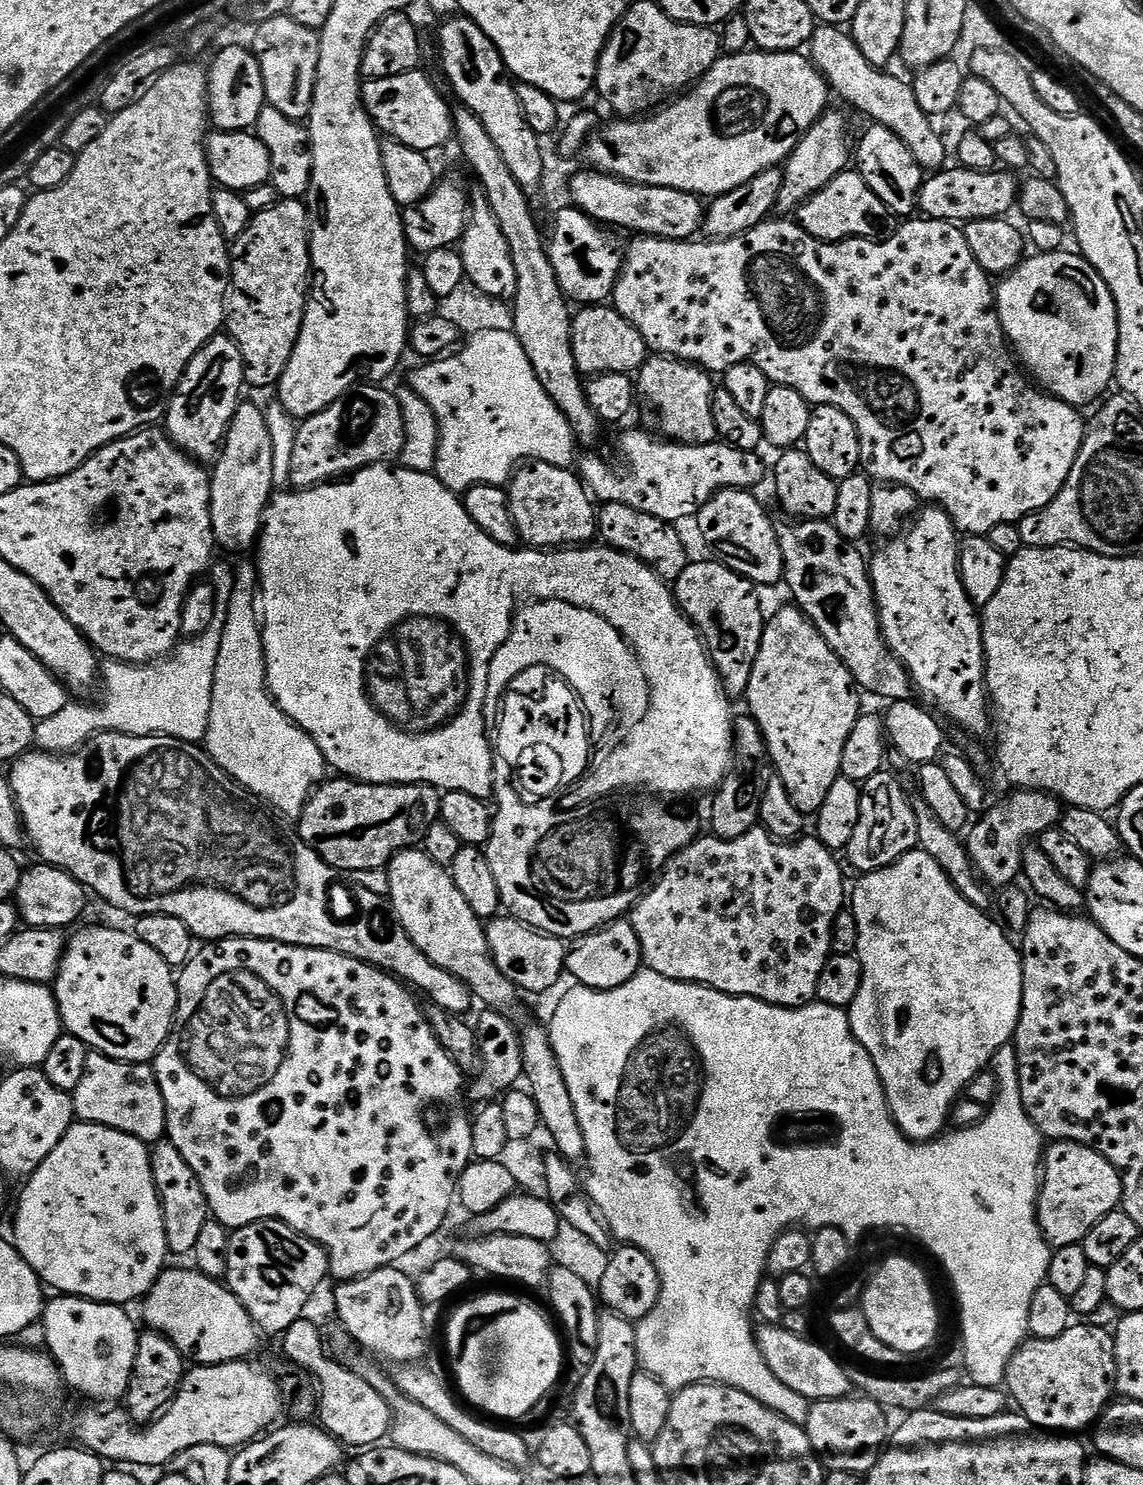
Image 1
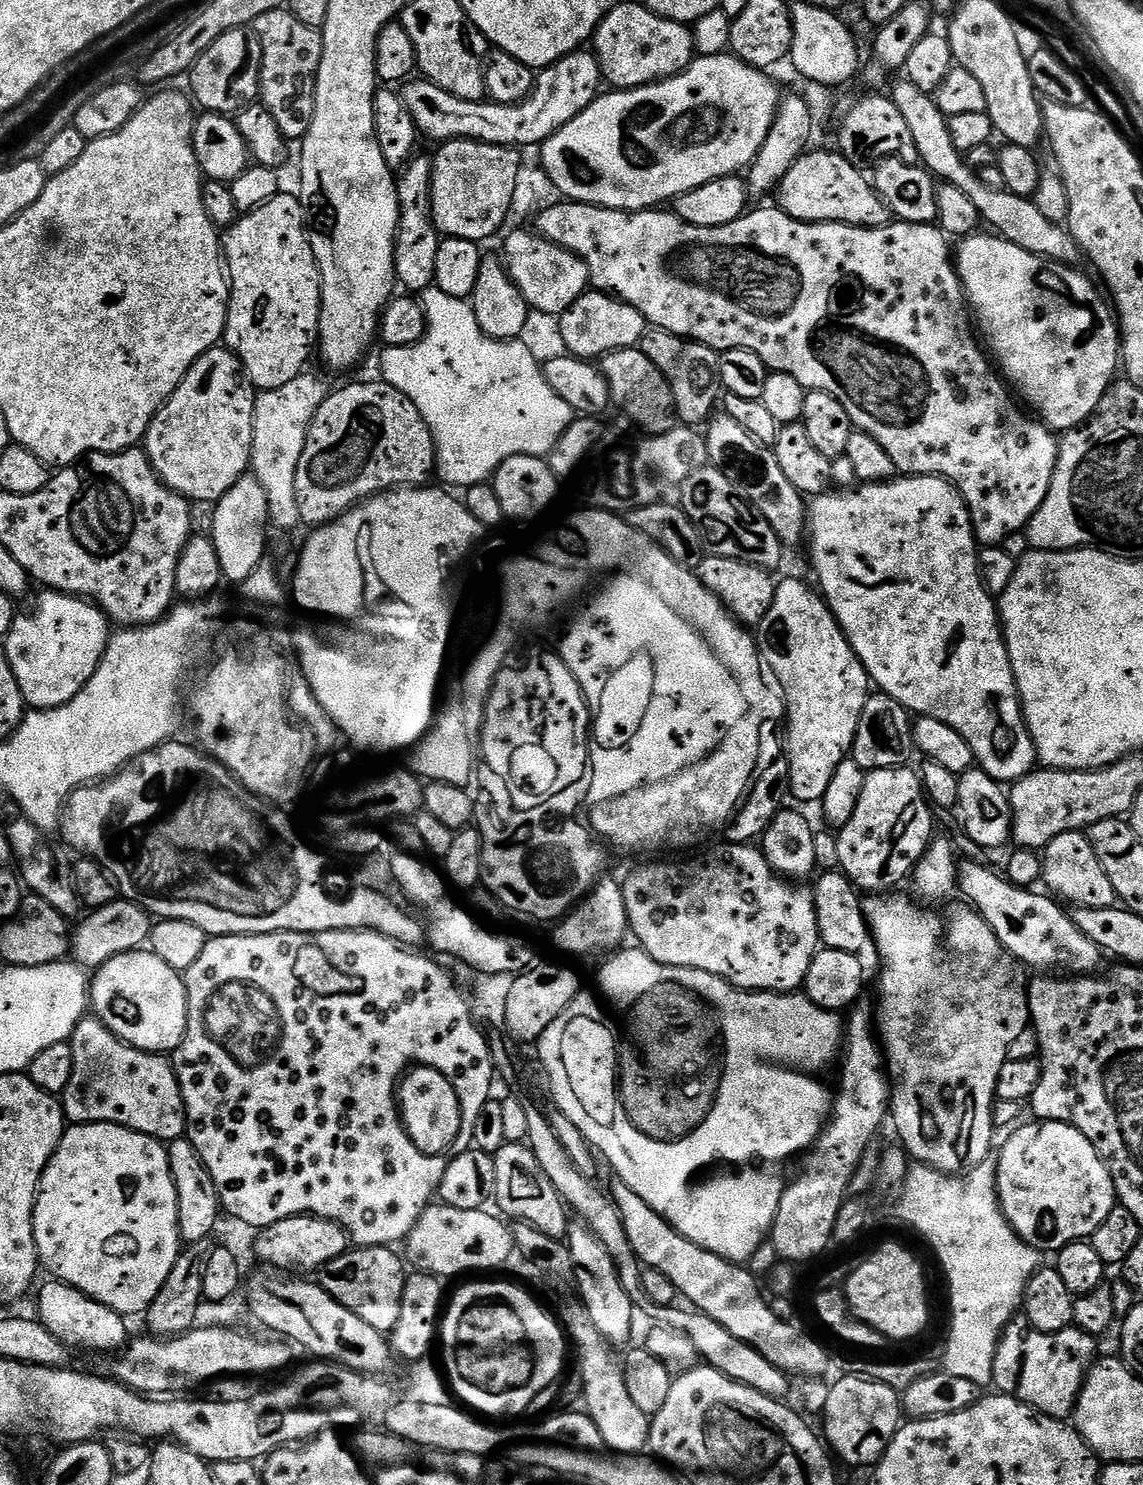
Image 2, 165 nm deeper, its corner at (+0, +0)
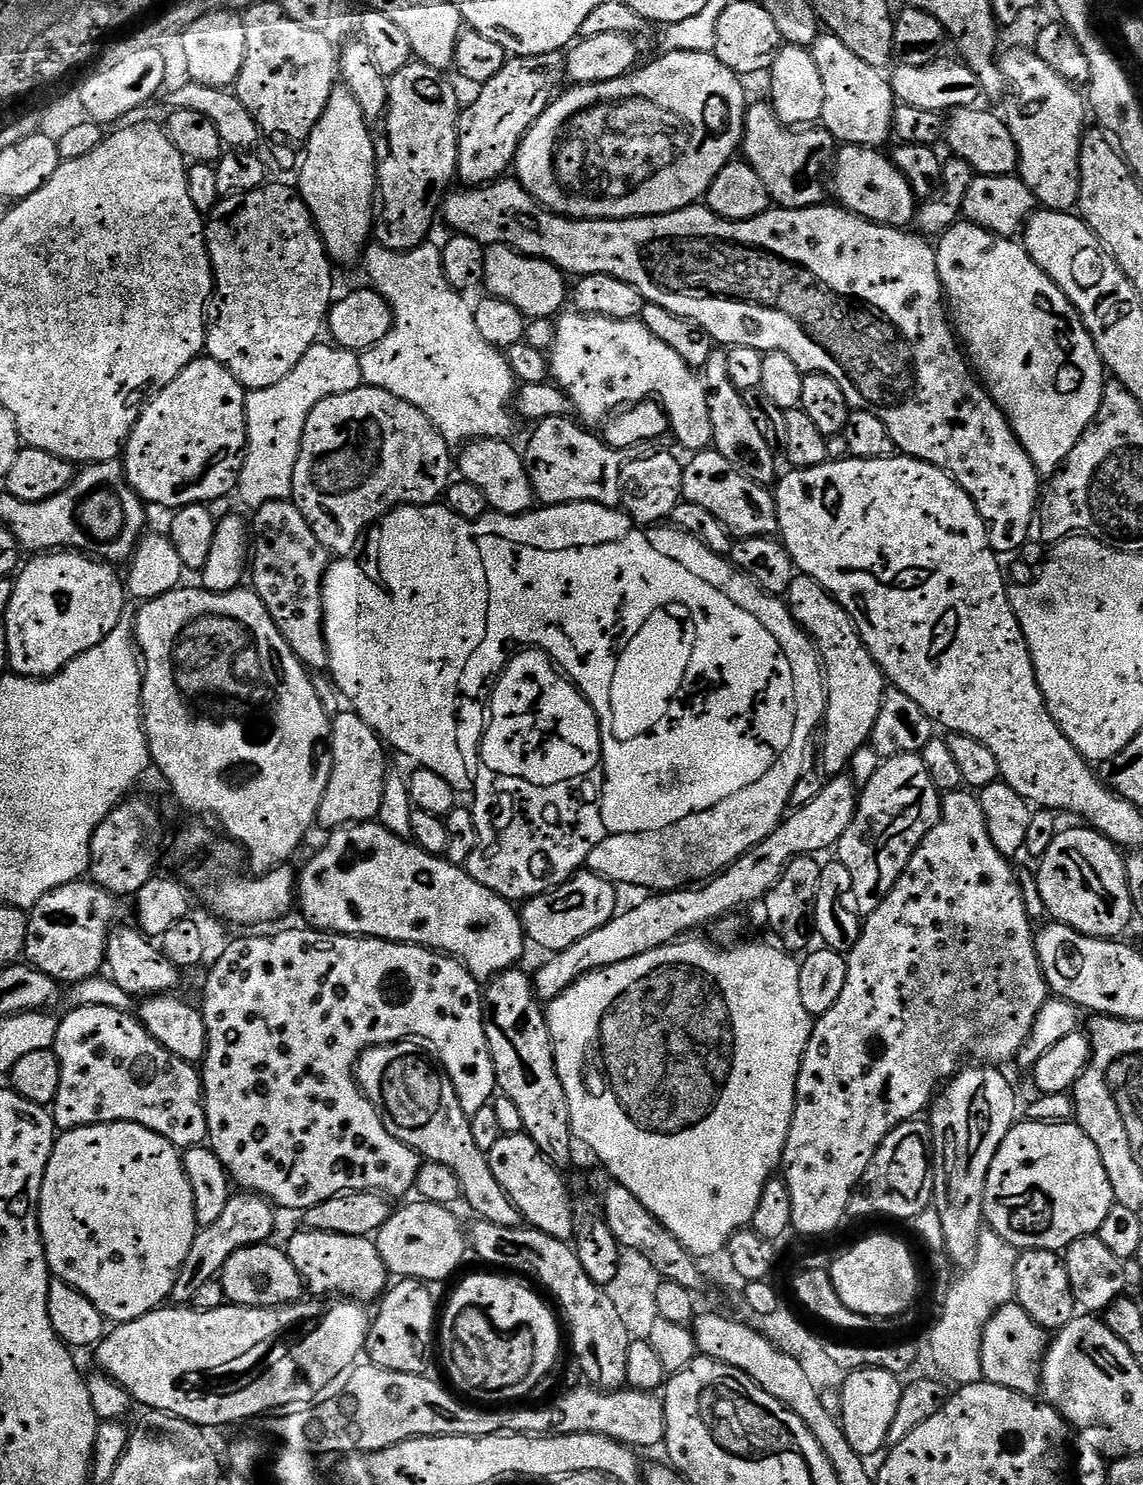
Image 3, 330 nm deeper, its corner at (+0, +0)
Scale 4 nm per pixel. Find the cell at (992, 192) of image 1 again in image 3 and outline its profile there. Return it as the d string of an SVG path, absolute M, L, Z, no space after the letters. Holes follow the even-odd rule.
M853 144L841 147L834 157L830 184L836 187L836 196L840 199L837 201L863 220L902 229L907 229L915 221L918 207L916 195L908 185L907 178L892 165L891 159L883 151L859 148Z

